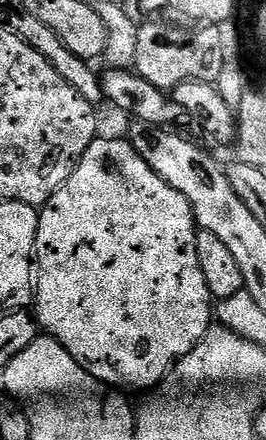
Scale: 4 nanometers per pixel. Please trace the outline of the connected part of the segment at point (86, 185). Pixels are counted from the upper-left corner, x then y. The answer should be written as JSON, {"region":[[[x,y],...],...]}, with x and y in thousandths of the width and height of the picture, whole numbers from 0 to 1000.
{"region":[[[395,307],[372,309],[331,334],[331,343],[316,343],[308,366],[271,389],[271,398],[214,430],[173,464],[154,468],[143,486],[143,532],[135,534],[135,552],[128,555],[128,573],[135,577],[135,655],[128,661],[128,682],[120,686],[120,709],[150,741],[154,755],[177,766],[203,766],[237,789],[241,798],[256,798],[256,807],[271,807],[271,816],[286,816],[286,825],[301,825],[301,834],[316,834],[316,843],[342,848],[368,866],[387,866],[447,889],[477,889],[474,884],[564,884],[609,873],[624,861],[624,850],[669,827],[680,811],[699,811],[729,791],[767,770],[774,755],[797,745],[797,677],[782,661],[782,643],[767,643],[767,616],[752,616],[752,589],[737,589],[737,534],[744,520],[729,507],[729,482],[707,461],[707,452],[692,452],[692,443],[677,443],[677,434],[662,434],[632,416],[617,416],[617,407],[602,407],[602,398],[586,398],[586,389],[556,370],[541,370],[541,361],[508,343],[500,327],[485,318],[410,320]]]}

